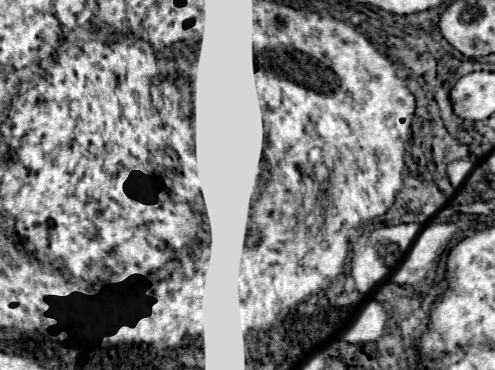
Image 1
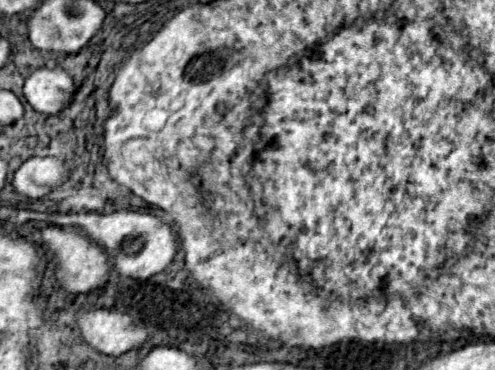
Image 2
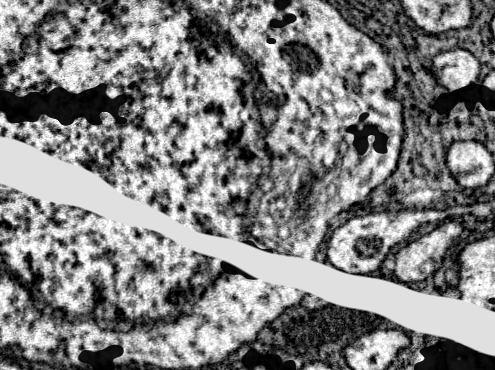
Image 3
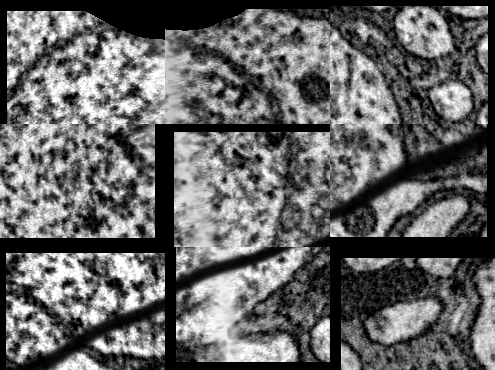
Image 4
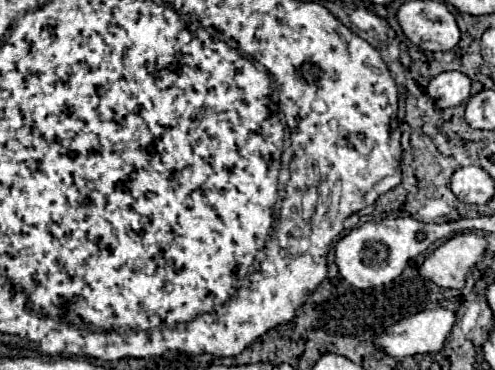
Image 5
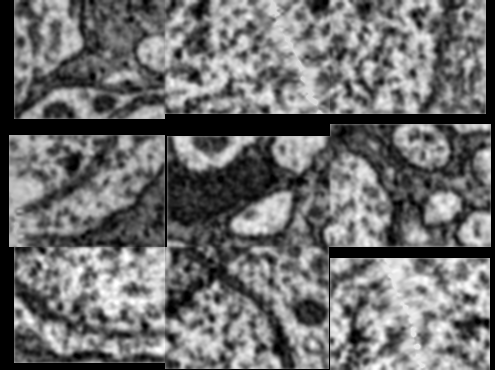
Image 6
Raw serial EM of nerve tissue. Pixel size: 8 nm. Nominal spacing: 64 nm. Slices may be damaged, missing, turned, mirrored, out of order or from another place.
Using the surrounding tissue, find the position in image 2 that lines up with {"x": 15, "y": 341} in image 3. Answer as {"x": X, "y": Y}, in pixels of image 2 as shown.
{"x": 466, "y": 323}

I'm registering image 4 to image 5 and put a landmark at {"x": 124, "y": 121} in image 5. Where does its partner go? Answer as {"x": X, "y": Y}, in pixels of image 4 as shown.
{"x": 122, "y": 135}

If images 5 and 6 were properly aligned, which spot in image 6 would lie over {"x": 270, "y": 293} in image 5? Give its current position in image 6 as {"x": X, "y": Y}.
{"x": 112, "y": 175}

